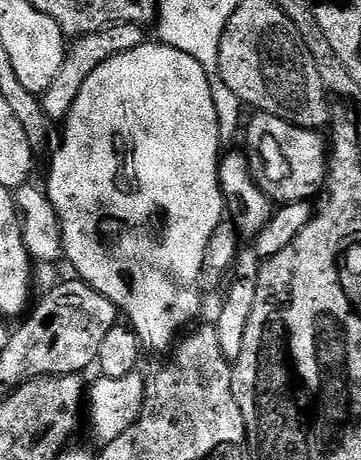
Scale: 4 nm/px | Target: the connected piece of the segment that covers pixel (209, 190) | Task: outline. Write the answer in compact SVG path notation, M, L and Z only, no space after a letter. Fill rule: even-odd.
M144 42L125 54L109 58L109 62L101 62L101 66L97 66L97 70L93 70L93 74L85 78L85 86L81 86L81 94L77 94L65 121L67 129L64 132L62 129L61 143L54 149L55 157L51 160L51 173L47 176L45 191L57 210L57 218L63 231L63 254L66 263L69 262L75 267L74 275L115 303L116 308L129 321L130 327L139 335L144 349L151 351L152 348L155 352L166 353L199 312L201 262L205 258L205 246L209 246L210 235L224 219L225 205L223 191L219 189L221 149L217 110L213 110L209 74L197 61L189 58L189 54L162 42L154 43Z

